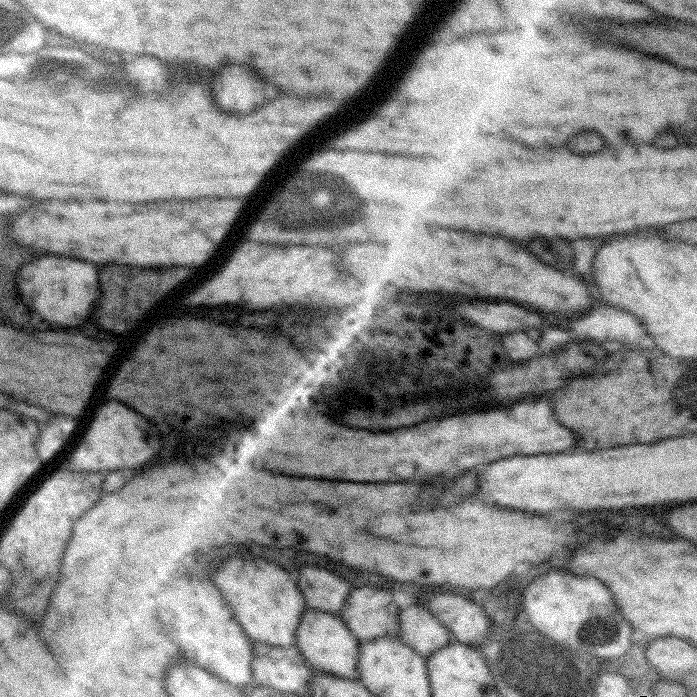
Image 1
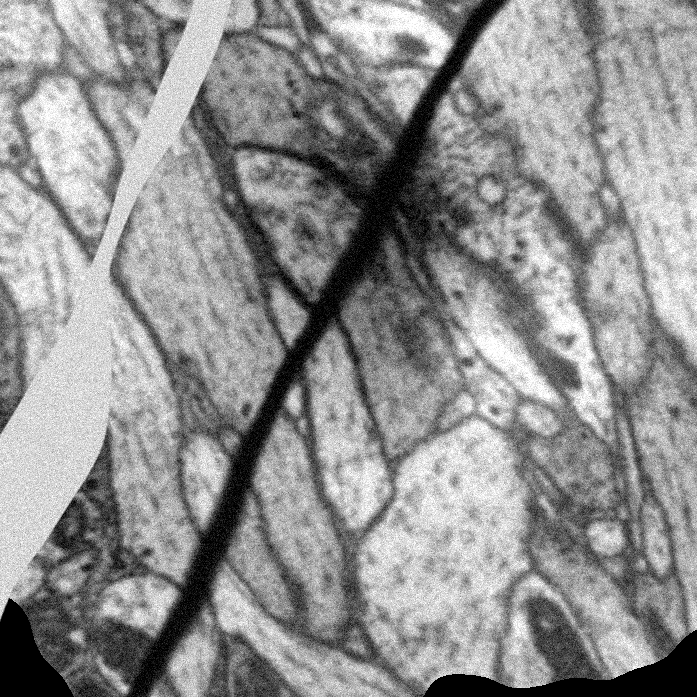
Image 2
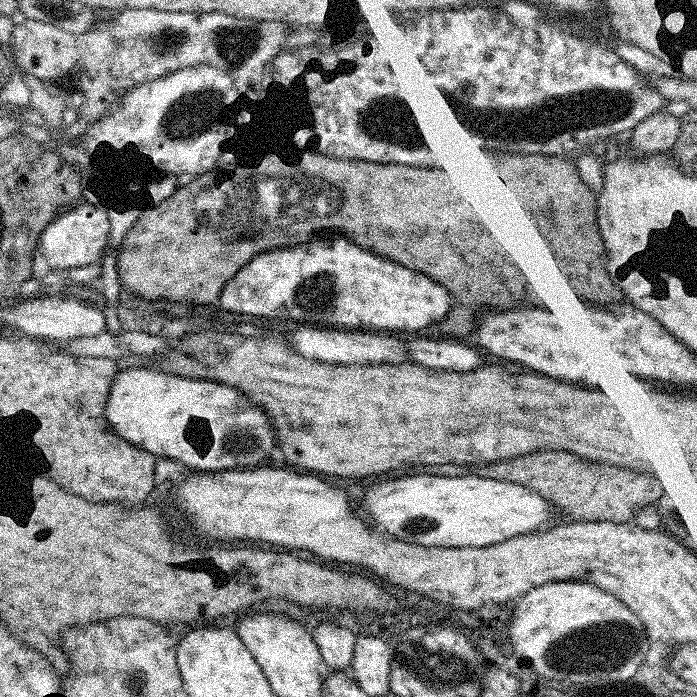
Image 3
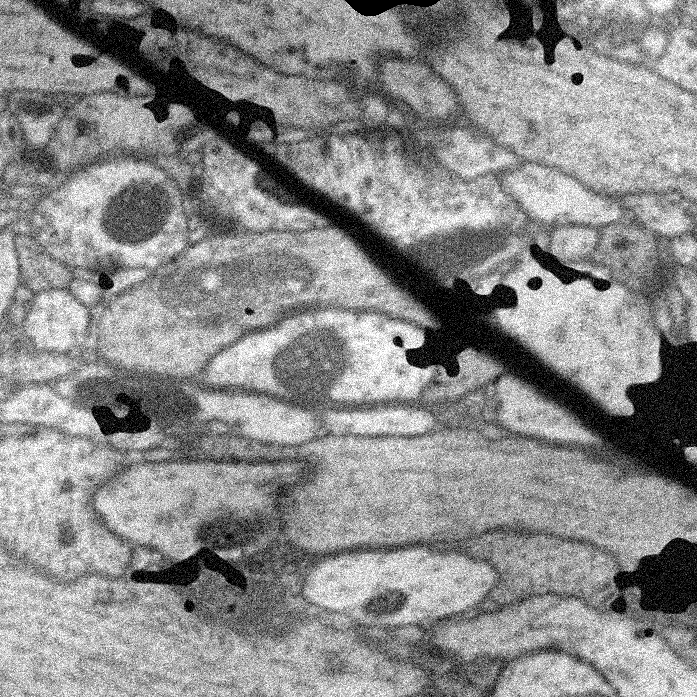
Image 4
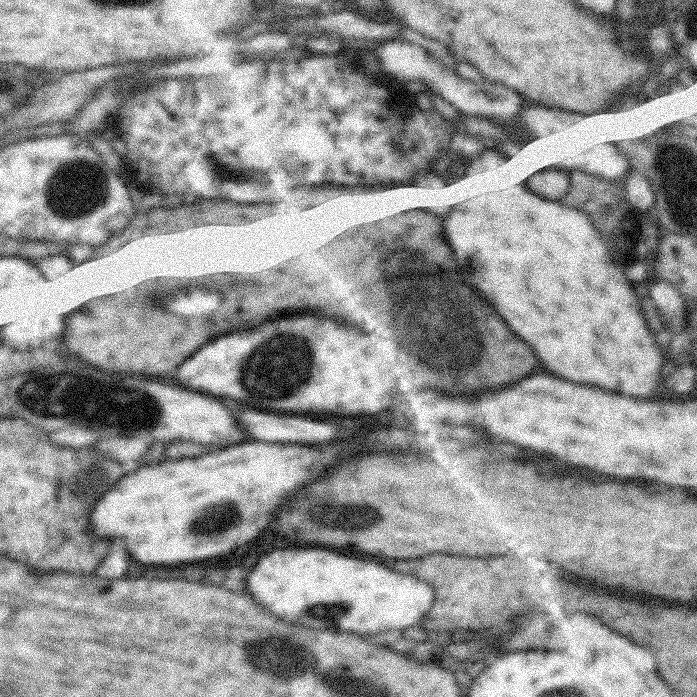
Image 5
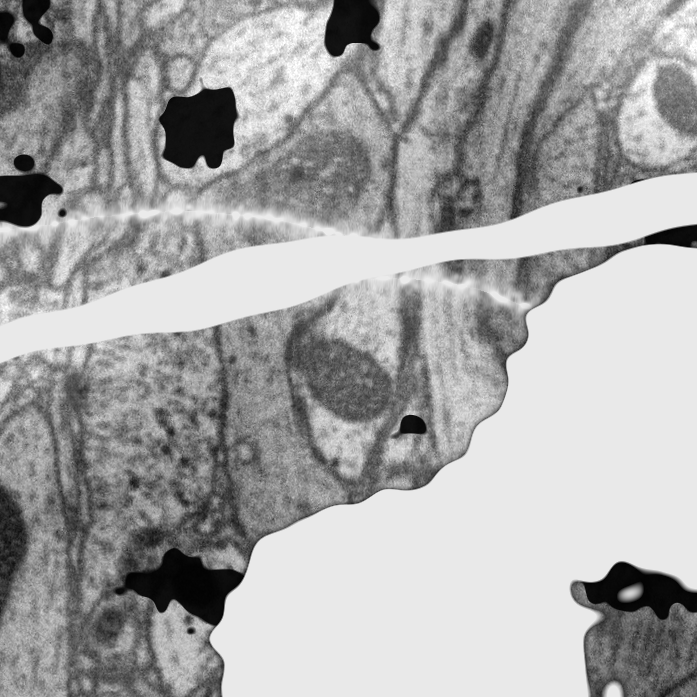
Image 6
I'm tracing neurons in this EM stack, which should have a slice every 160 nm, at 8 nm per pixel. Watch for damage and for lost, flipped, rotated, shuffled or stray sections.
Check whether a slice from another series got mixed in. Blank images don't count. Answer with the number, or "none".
none

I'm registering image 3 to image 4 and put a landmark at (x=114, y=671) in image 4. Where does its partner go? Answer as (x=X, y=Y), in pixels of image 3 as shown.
(x=140, y=577)

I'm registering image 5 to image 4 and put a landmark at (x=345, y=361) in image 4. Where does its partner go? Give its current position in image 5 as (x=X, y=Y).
(x=294, y=371)

